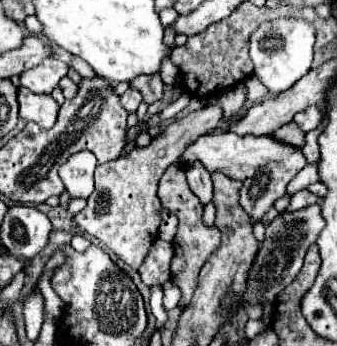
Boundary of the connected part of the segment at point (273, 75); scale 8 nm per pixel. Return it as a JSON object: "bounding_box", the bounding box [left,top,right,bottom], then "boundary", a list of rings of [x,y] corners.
{"bounding_box":[249,18,315,94],"boundary":[[[279,18],[273,22],[263,22],[251,34],[249,56],[255,64],[255,76],[271,94],[281,94],[289,90],[299,78],[303,78],[313,62],[313,44],[315,44],[315,28],[297,18]]]}

